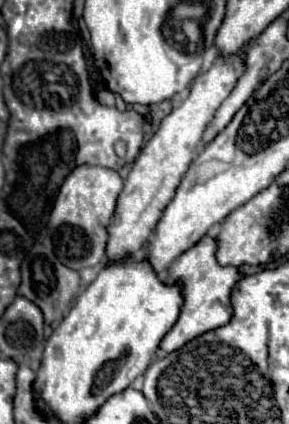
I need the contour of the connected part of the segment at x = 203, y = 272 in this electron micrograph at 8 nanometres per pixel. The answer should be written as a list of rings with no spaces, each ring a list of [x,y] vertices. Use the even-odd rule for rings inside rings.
[[[205,237],[193,249],[185,251],[181,257],[177,257],[175,263],[171,265],[163,283],[181,285],[183,305],[181,305],[181,315],[179,315],[177,323],[159,343],[161,351],[173,353],[173,351],[181,349],[185,343],[189,343],[191,339],[195,339],[207,331],[213,331],[217,327],[223,327],[231,319],[233,309],[229,303],[229,295],[231,295],[235,281],[241,277],[241,273],[239,273],[239,269],[233,269],[233,267],[219,267],[215,261],[215,249],[217,249],[217,243],[209,237]]]

